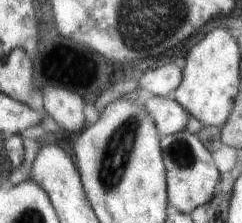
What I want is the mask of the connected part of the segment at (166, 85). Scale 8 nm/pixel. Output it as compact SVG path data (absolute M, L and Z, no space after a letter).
M170 63L145 71L141 73L142 79L137 81L138 89L148 89L154 96L172 97L180 85L182 70L175 63Z

